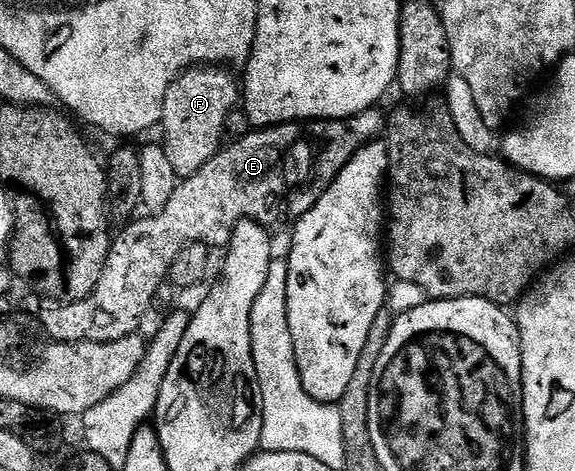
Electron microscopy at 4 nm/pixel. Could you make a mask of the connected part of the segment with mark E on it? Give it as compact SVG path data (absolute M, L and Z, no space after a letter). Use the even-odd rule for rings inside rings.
M285 122L281 126L254 129L254 134L245 134L230 146L228 143L199 172L178 181L171 200L162 210L138 222L130 221L130 226L112 239L103 276L92 296L78 302L53 304L50 310L42 312L44 333L54 342L75 343L114 342L138 333L142 329L141 317L148 312L157 289L166 285L171 264L175 264L175 256L183 247L204 242L210 248L225 248L231 232L235 232L235 224L244 218L270 224L283 214L290 186L281 165L301 138L299 127L297 122Z

